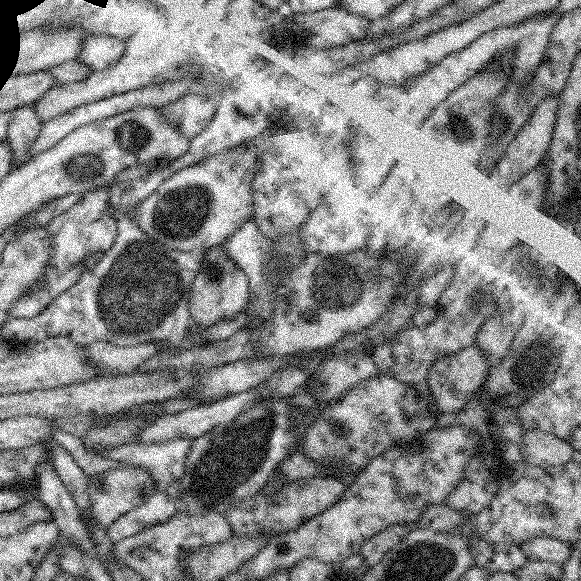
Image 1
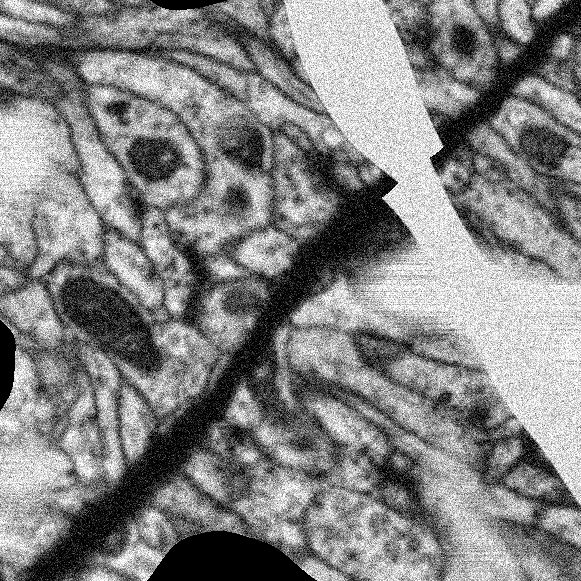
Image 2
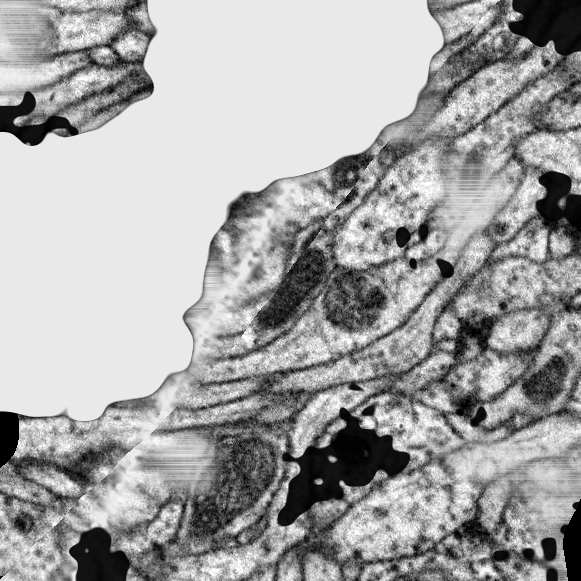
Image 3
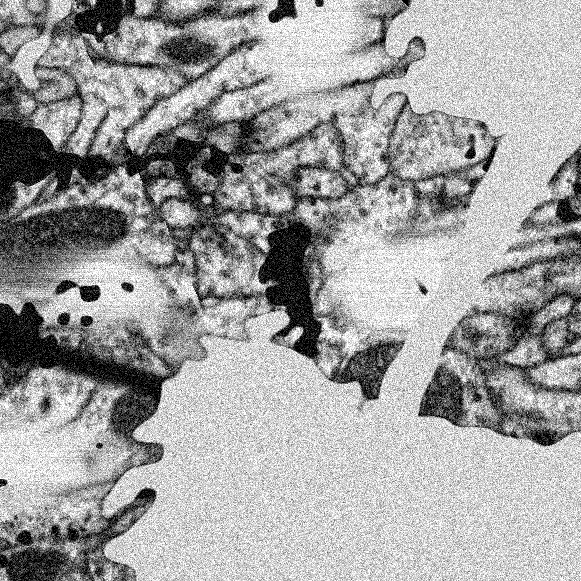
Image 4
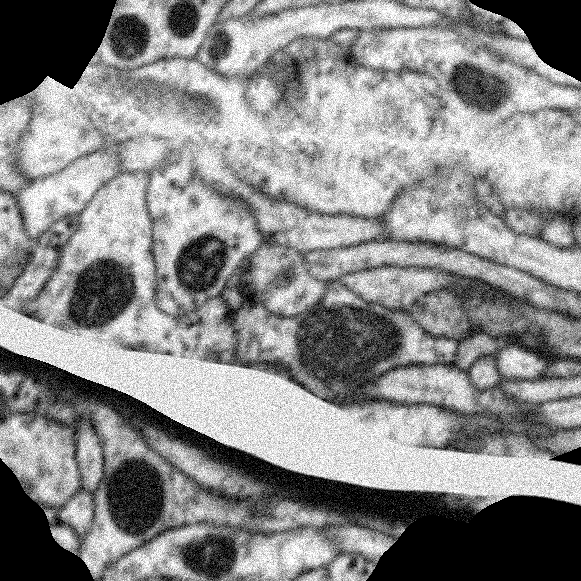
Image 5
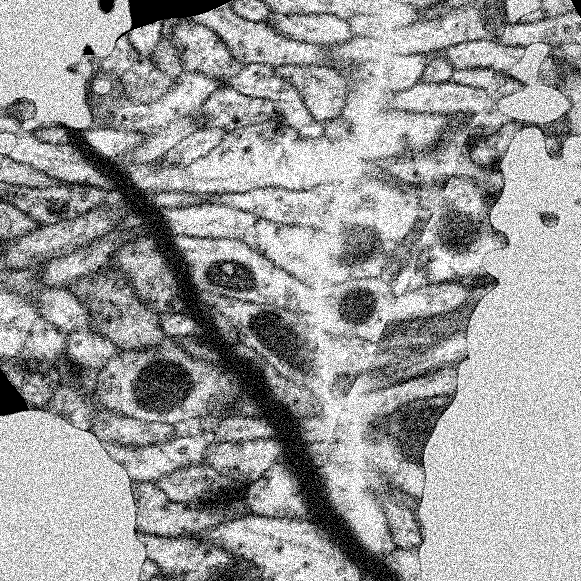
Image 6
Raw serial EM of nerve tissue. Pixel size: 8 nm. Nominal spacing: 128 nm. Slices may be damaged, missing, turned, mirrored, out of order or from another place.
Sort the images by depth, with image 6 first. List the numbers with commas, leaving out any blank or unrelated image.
6, 3, 1, 2, 4, 5

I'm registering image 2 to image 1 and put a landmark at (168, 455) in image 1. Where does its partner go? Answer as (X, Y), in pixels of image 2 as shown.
(371, 438)

